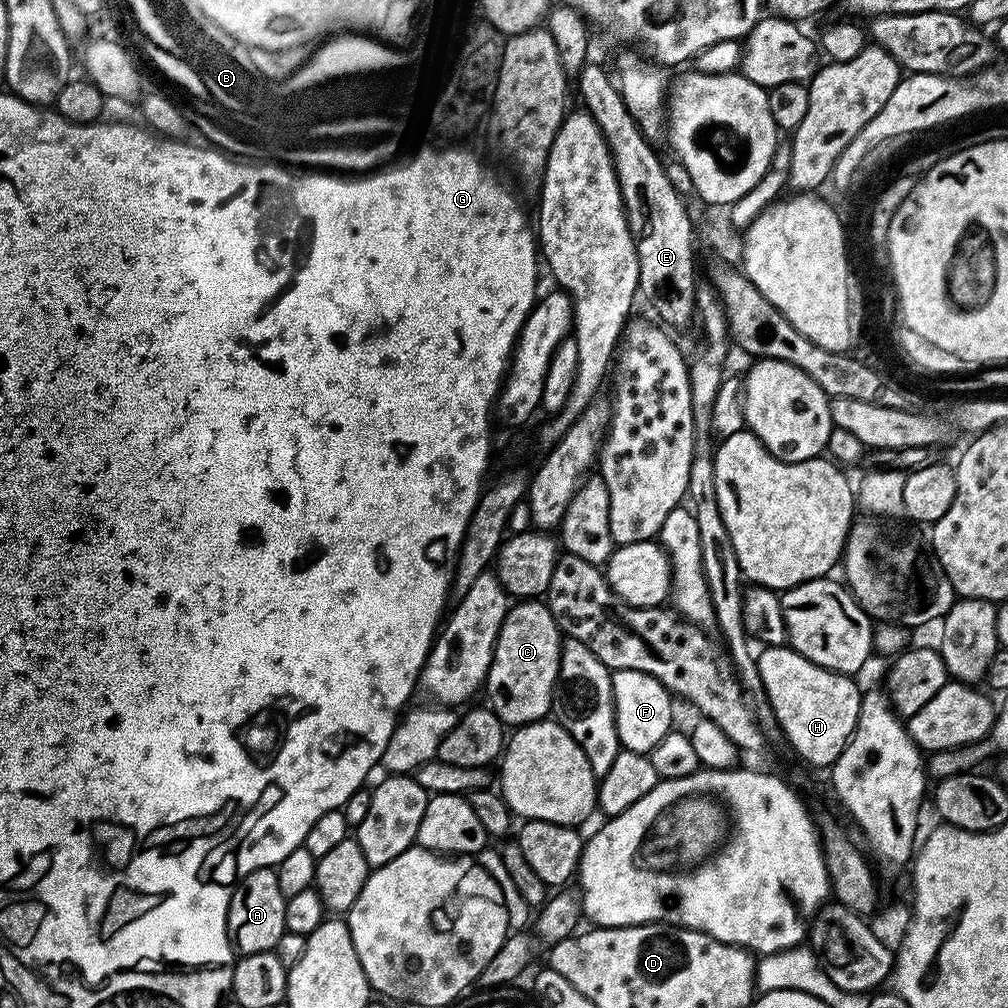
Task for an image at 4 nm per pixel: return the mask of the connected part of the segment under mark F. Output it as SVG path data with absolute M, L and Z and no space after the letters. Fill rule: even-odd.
M622 670L612 672L612 693L616 707L616 729L621 745L629 752L651 753L658 742L673 727L672 703L673 697L668 689L645 672L638 670Z

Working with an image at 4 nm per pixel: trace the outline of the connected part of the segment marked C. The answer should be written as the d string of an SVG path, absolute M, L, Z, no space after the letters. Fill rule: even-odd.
M524 598L521 604L513 603L502 622L502 630L498 634L498 642L494 646L494 654L490 662L490 670L486 681L487 703L496 717L506 726L533 724L535 720L545 719L553 711L556 682L560 678L560 648L562 633L556 624L554 614L547 603L536 598Z

